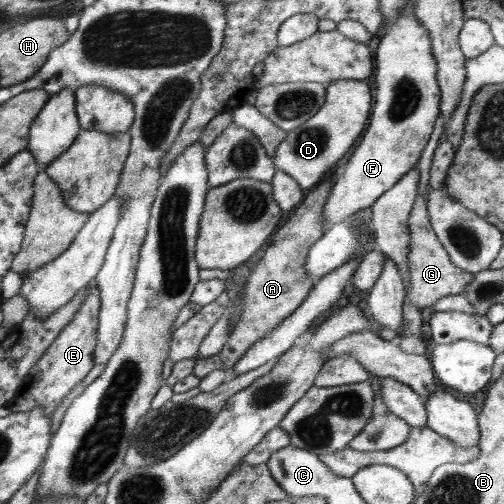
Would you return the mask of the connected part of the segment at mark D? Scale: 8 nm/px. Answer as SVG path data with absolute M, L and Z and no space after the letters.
M335 80L325 84L325 87L325 104L312 118L287 133L273 158L277 170L289 174L300 189L310 190L327 177L331 168L362 134L372 108L372 94L367 80Z

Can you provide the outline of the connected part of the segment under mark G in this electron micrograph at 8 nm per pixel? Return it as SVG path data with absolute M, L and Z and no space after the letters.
M417 196L408 218L408 231L410 243L408 243L406 260L409 266L409 289L406 290L406 299L410 301L410 304L423 309L434 306L439 298L444 298L449 294L462 295L468 283L472 282L474 274L458 268L450 261L449 255L432 229L432 223L428 217L428 202L425 197Z

